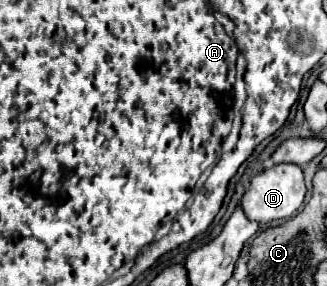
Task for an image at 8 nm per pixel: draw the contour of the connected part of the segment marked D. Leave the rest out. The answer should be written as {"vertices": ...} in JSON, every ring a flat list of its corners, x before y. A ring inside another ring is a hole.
{"vertices":[[279,164,273,168,263,170,261,174,253,176,249,192,241,200,241,208,249,220,255,222,273,222,273,220,287,220,291,218,305,198,305,182,303,170,297,164]]}

